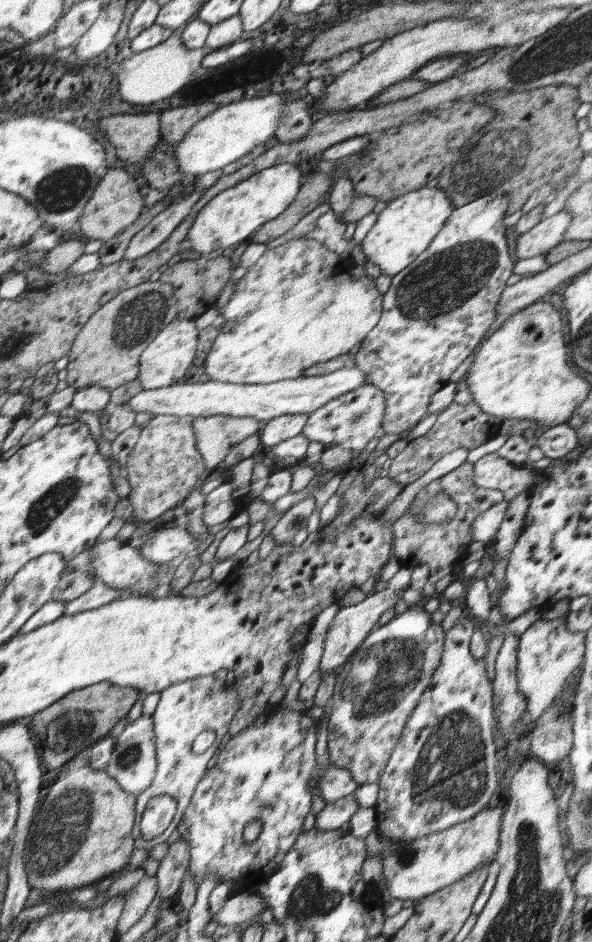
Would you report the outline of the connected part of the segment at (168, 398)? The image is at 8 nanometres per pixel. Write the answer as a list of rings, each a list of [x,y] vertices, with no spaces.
[[[354,364],[340,368],[323,376],[300,377],[294,380],[282,380],[270,384],[234,384],[214,381],[185,384],[180,382],[166,388],[144,390],[135,394],[127,404],[134,412],[151,412],[154,415],[172,414],[174,416],[207,417],[216,414],[244,418],[251,416],[267,422],[282,414],[312,414],[318,407],[324,406],[333,398],[368,384],[364,372],[358,371]]]

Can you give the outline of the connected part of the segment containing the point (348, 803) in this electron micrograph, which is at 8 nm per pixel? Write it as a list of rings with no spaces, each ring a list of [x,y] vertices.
[[[352,795],[326,803],[315,818],[314,828],[318,831],[336,831],[344,822],[348,822],[359,808],[356,797]]]

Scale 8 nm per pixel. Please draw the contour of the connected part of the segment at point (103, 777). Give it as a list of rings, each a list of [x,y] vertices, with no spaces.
[[[90,762],[86,768],[60,775],[48,787],[48,796],[41,805],[40,812],[34,817],[35,825],[27,835],[23,851],[22,860],[32,888],[74,890],[128,864],[135,843],[131,835],[132,826],[136,822],[134,795],[124,792],[105,770],[92,770]]]

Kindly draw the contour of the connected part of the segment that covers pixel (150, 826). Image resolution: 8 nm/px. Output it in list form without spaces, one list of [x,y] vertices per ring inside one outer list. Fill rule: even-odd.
[[[156,796],[148,802],[145,808],[141,822],[140,830],[144,840],[152,840],[160,833],[163,833],[171,823],[177,802],[172,796]]]

